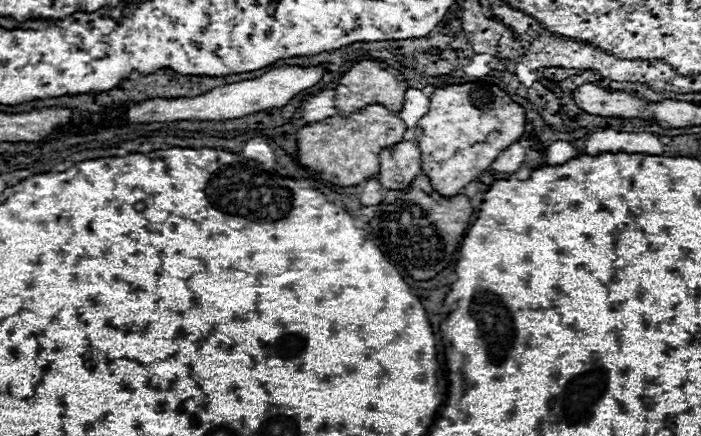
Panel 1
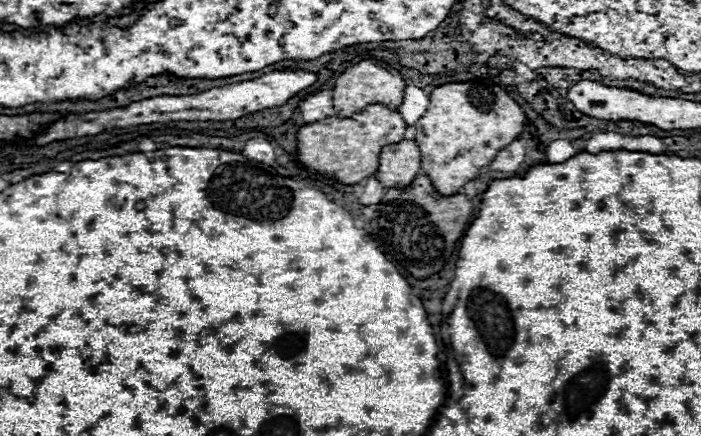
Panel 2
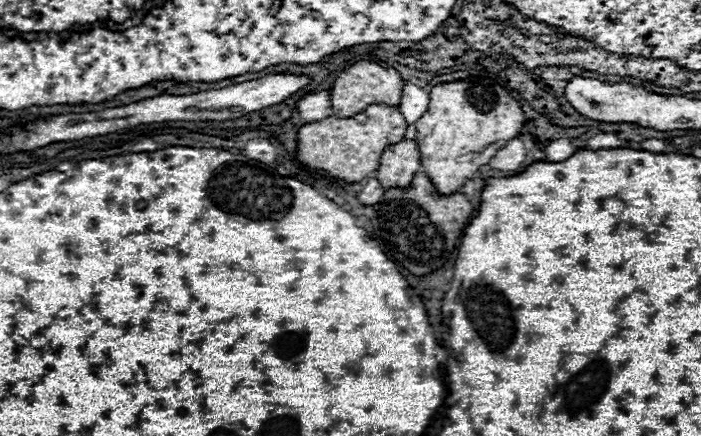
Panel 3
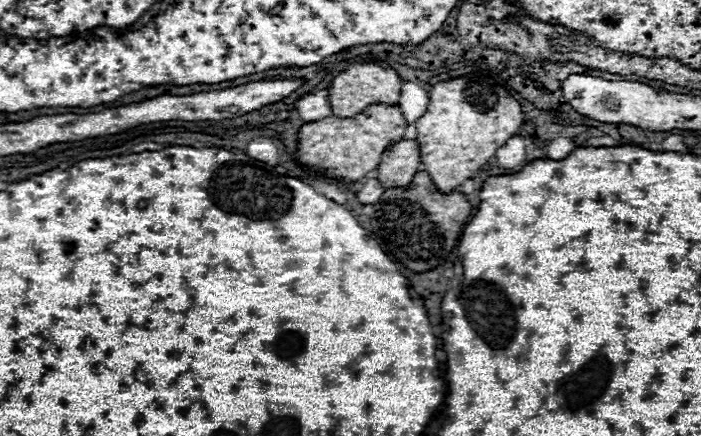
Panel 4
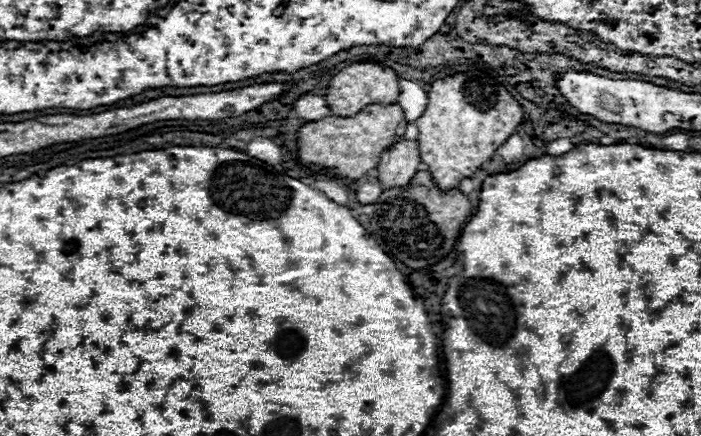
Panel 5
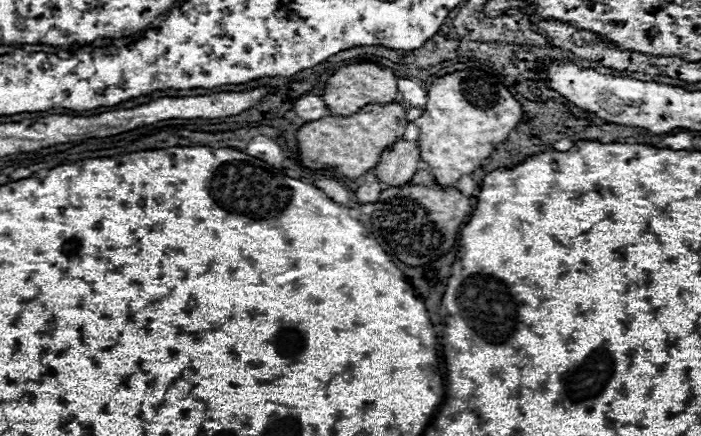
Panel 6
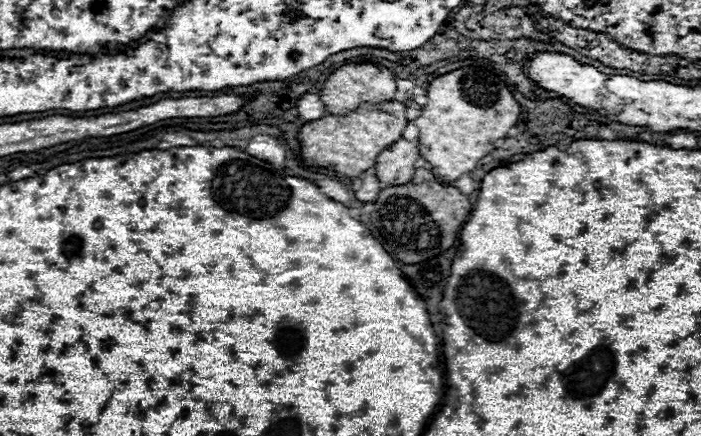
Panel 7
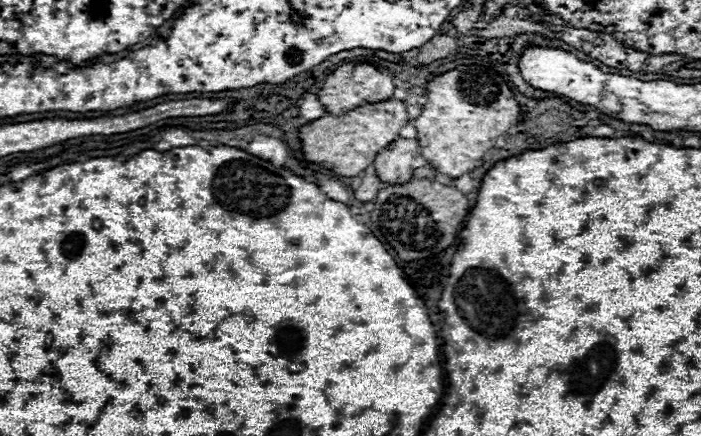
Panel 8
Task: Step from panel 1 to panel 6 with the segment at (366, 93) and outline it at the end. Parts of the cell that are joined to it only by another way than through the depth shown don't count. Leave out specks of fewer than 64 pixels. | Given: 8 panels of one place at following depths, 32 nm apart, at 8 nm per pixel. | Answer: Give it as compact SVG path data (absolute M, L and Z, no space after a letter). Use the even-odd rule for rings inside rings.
M350 64L350 66L342 66L336 74L328 78L322 100L326 102L326 108L334 116L350 116L356 110L360 110L364 104L394 102L396 94L398 94L396 76L390 68L380 68L376 64Z

